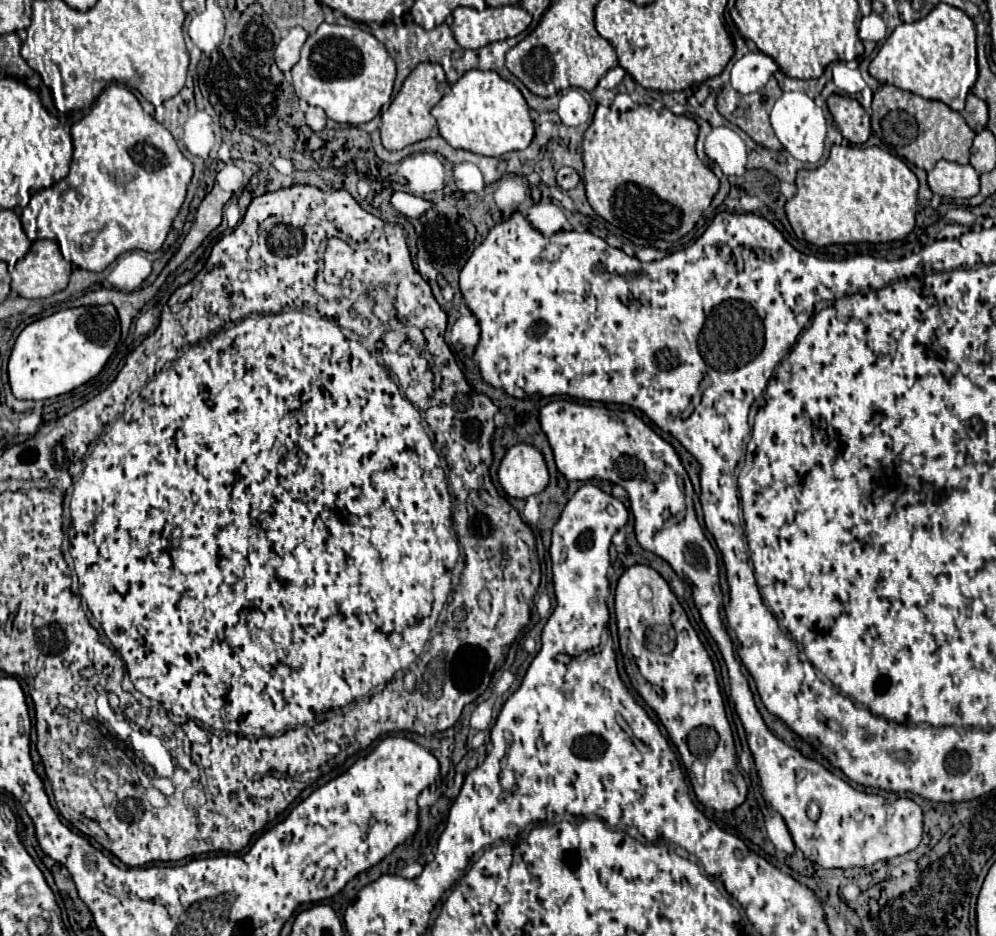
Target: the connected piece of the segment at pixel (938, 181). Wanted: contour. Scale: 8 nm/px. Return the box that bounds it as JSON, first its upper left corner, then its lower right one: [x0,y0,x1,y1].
[929,159,979,197]

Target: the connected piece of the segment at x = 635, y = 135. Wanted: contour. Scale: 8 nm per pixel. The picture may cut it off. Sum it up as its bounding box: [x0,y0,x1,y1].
[583,105,719,241]

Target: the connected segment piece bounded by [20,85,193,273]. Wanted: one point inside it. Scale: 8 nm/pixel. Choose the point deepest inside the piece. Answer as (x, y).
(128, 179)

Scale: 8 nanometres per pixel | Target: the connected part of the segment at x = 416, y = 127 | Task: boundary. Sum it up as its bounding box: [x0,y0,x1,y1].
[381,63,449,151]

